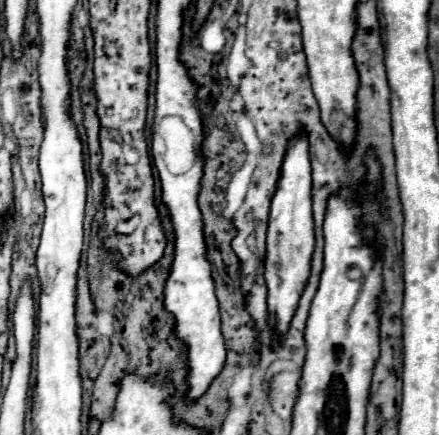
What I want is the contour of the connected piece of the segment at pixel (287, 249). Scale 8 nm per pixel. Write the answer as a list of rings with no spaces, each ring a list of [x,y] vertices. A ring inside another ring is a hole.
[[[300,129],[286,147],[286,155],[272,197],[268,237],[266,237],[266,287],[268,287],[268,323],[278,335],[286,333],[298,309],[298,301],[310,277],[310,261],[314,253],[314,219],[312,219],[312,167],[308,155],[308,137]],[[280,239],[280,241],[278,241]],[[280,263],[280,269],[274,265]]]

